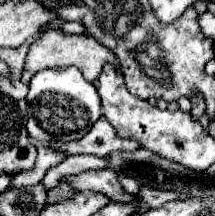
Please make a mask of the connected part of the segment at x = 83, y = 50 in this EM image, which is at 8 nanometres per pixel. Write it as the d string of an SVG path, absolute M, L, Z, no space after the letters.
M50 28L50 30L44 30L40 38L32 42L28 56L26 56L22 82L28 84L30 78L44 68L66 68L66 66L76 66L88 82L96 82L106 62L112 62L114 66L118 66L118 58L112 54L112 50L108 50L104 44L100 44L90 34L64 34L60 28Z

